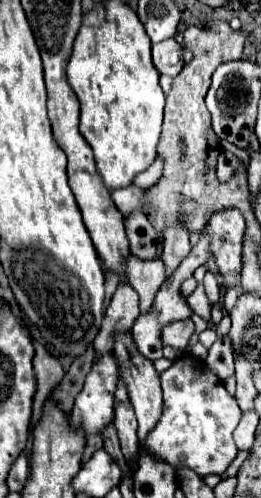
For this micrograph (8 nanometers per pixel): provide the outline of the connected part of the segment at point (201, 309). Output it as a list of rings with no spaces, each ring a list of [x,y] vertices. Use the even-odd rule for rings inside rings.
[[[200,283],[200,285],[194,289],[194,293],[188,297],[188,303],[192,305],[192,309],[194,309],[200,317],[204,317],[204,319],[208,321],[212,305],[210,305],[210,299],[208,299],[208,295],[206,295],[206,291],[204,291],[204,285],[202,285],[202,283]]]

